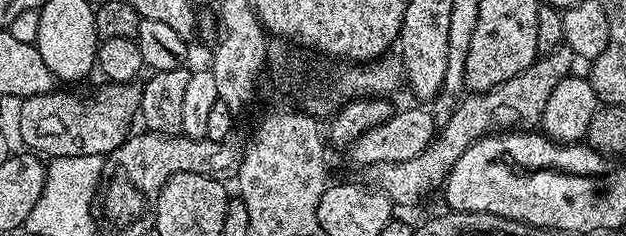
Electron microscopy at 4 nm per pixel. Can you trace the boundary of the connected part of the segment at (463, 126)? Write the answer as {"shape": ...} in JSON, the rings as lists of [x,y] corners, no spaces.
{"shape":[[[553,48],[552,51],[539,55],[516,78],[508,78],[508,82],[487,92],[463,95],[457,101],[458,109],[447,118],[443,128],[441,125],[426,151],[408,162],[376,162],[365,165],[361,169],[361,183],[385,193],[395,205],[420,203],[433,188],[441,189],[445,185],[446,175],[450,173],[452,166],[456,166],[460,154],[464,154],[464,150],[471,148],[477,140],[483,140],[491,133],[507,130],[537,129],[541,125],[544,106],[548,106],[552,90],[556,90],[562,79],[575,71],[574,64],[576,65],[576,57],[571,48]]]}

